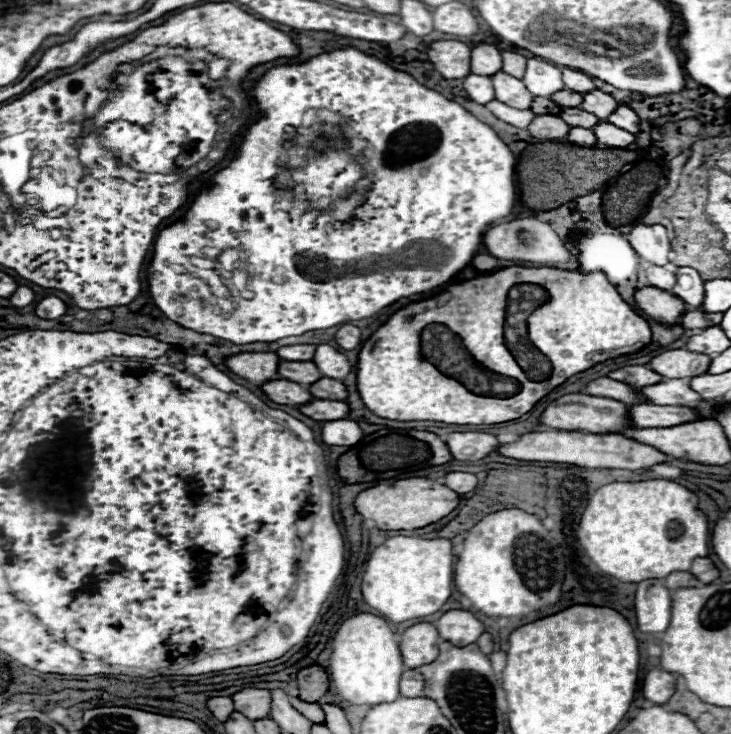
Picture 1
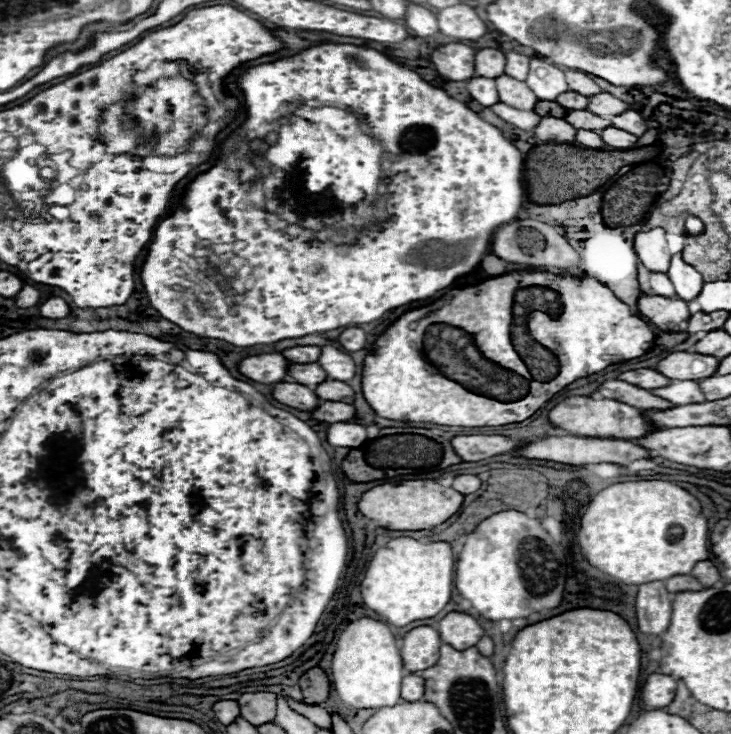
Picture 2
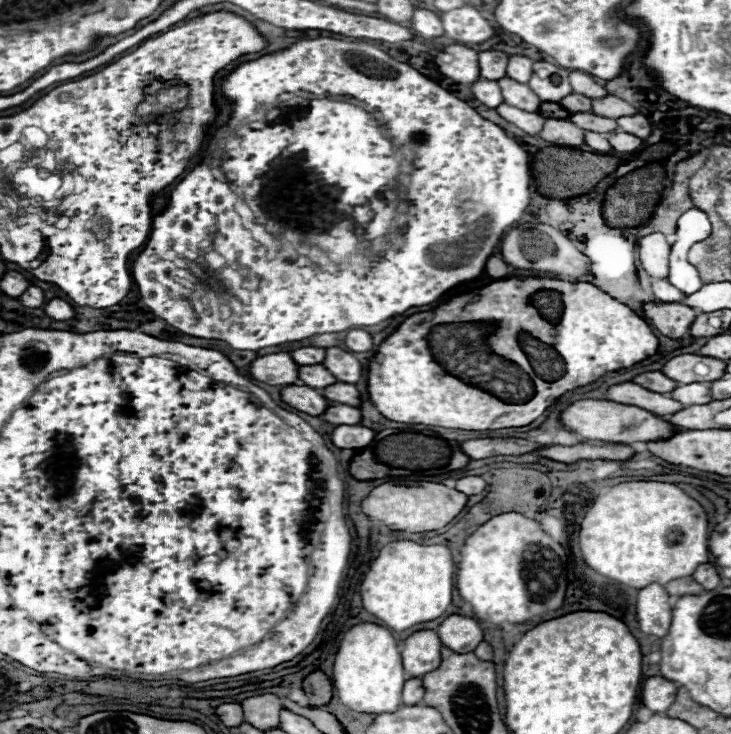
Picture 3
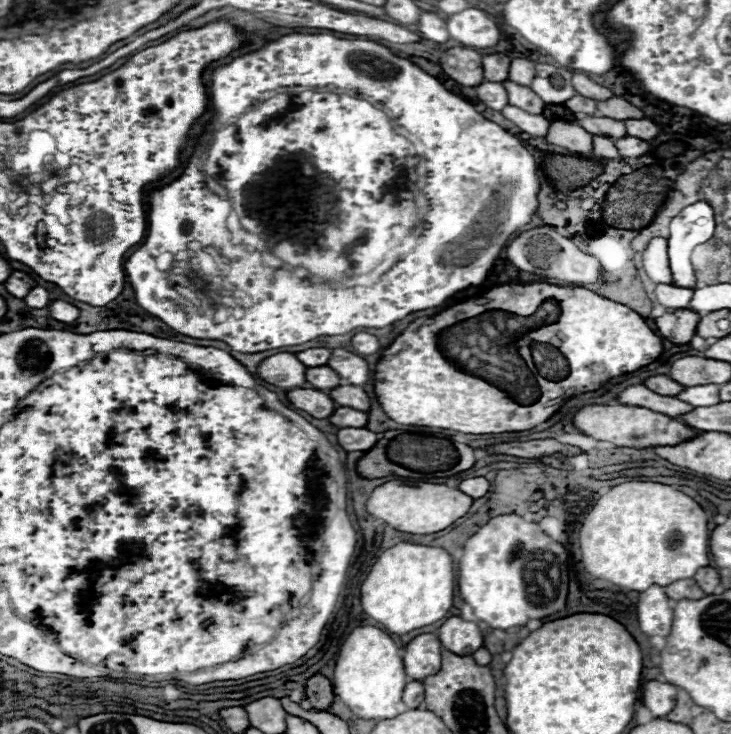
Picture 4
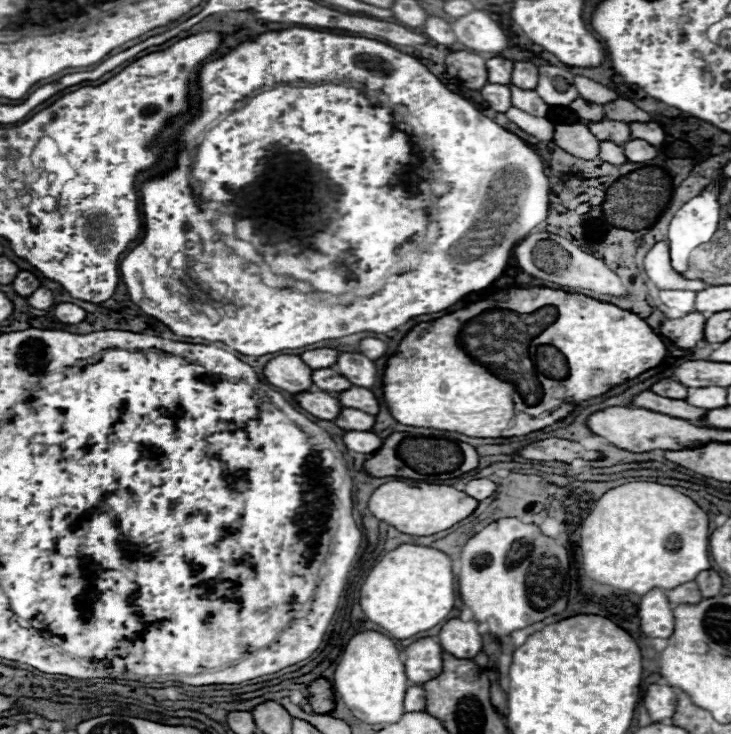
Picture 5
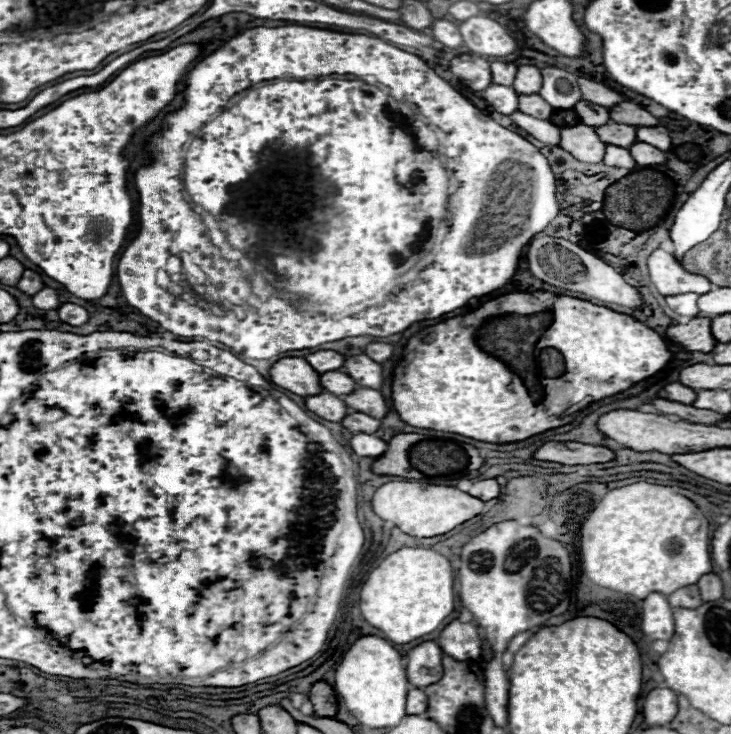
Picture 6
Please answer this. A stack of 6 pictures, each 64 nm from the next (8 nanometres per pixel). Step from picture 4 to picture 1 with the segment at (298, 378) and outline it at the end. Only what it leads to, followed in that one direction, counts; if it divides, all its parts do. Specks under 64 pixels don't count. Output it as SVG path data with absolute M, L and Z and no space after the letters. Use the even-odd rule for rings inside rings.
M244 352L244 354L228 358L226 364L234 374L238 374L254 384L264 384L268 380L280 378L278 362L280 362L280 356L274 352L260 352L260 354Z

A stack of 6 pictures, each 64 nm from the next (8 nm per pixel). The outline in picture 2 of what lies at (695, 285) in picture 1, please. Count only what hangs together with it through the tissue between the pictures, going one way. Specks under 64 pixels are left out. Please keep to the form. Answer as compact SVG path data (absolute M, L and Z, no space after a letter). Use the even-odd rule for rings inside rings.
M682 252L672 256L668 278L672 280L672 284L676 288L676 294L686 302L696 298L698 292L704 286L704 280L702 280L700 272L682 260Z

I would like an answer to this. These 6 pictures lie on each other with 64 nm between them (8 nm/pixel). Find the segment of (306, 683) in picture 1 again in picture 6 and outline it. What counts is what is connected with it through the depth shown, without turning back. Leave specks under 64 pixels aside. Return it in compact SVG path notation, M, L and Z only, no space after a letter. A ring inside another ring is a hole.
M316 682L310 690L310 702L314 706L314 714L316 716L326 716L326 718L334 718L338 712L338 698L336 692L332 690L332 686L328 686L326 682Z

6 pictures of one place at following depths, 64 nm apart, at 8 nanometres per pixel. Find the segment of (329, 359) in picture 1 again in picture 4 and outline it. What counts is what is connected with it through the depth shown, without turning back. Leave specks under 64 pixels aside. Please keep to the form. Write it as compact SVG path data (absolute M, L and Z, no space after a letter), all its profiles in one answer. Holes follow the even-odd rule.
M336 348L332 350L332 358L328 360L328 366L348 384L354 386L364 386L370 378L370 368L368 362L360 354L352 354L348 350Z

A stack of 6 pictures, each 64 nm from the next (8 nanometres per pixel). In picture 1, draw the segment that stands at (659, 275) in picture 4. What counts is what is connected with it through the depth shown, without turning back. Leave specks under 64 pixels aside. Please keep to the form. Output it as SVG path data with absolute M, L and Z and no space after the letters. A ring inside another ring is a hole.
M636 224L628 238L630 238L632 248L644 262L654 264L654 266L666 266L670 262L668 260L670 242L668 242L668 234L666 234L664 226Z

